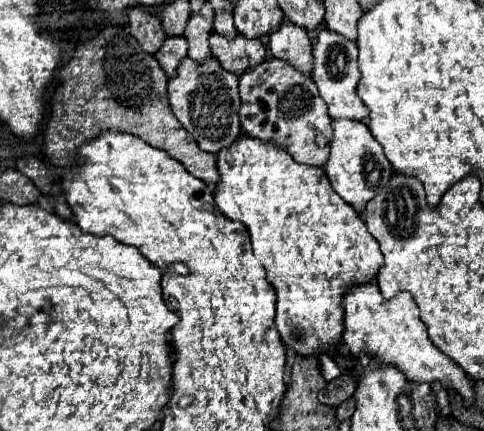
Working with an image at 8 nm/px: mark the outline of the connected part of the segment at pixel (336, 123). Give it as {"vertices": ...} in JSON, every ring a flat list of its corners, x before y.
{"vertices":[[333,119,333,139,331,139,331,153,325,163,325,173,333,185,333,189,357,211,365,207,365,203,379,193,379,189,389,181,393,167,383,155,383,147,371,137,367,125,355,119]]}

